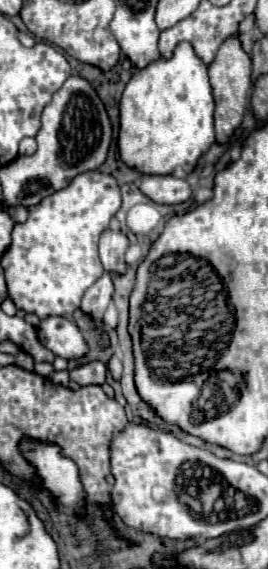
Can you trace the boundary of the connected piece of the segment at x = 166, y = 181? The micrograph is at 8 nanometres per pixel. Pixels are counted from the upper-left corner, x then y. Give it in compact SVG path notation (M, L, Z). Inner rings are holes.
M142 175L140 191L148 195L154 203L164 205L184 203L192 195L186 179L178 179L174 175Z

